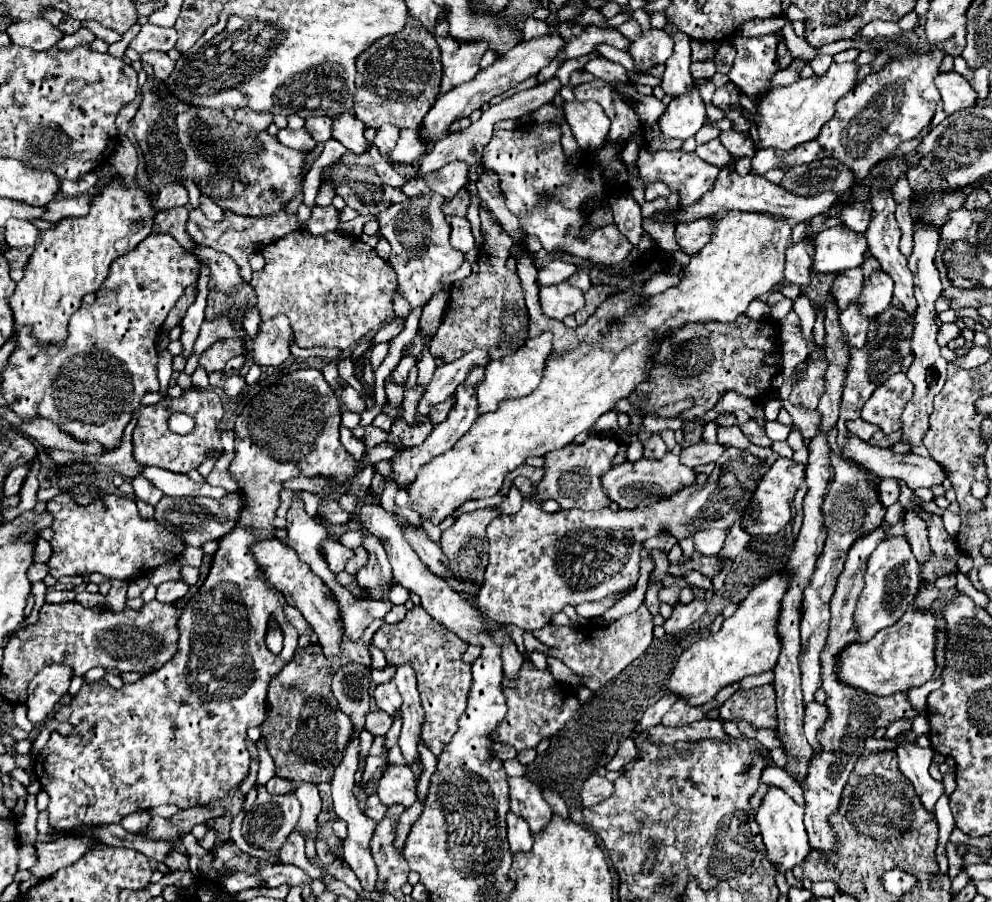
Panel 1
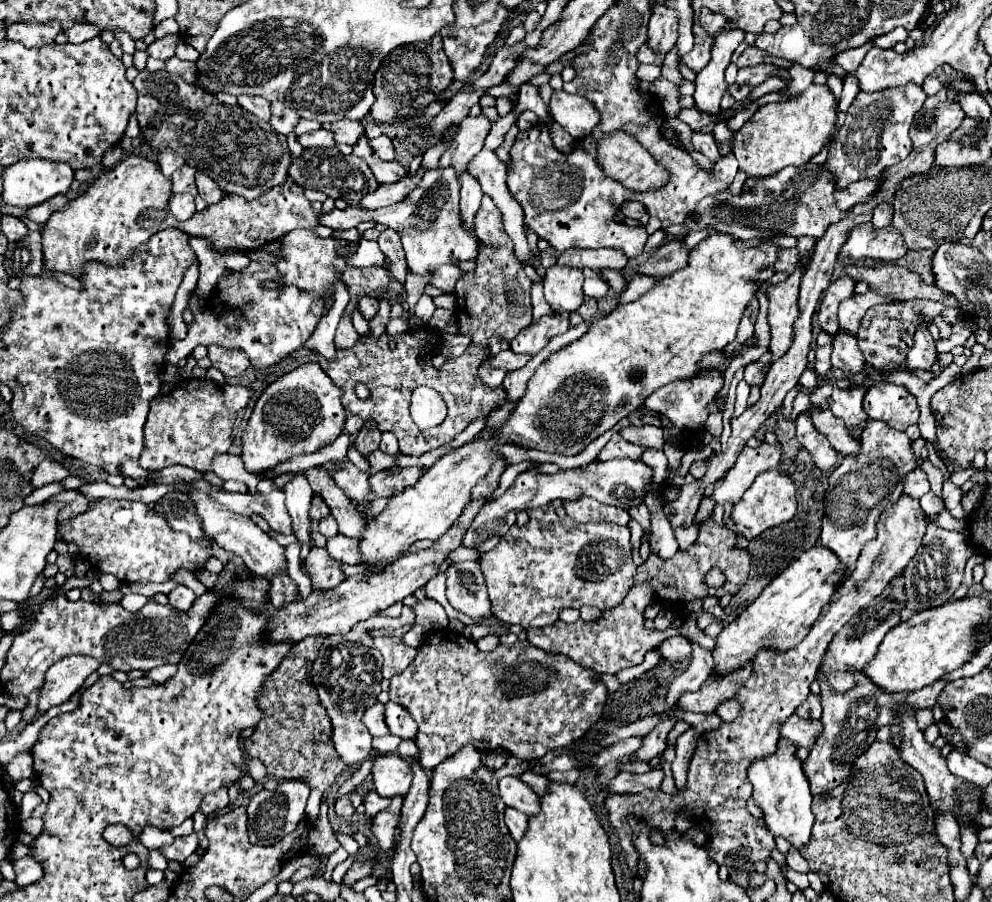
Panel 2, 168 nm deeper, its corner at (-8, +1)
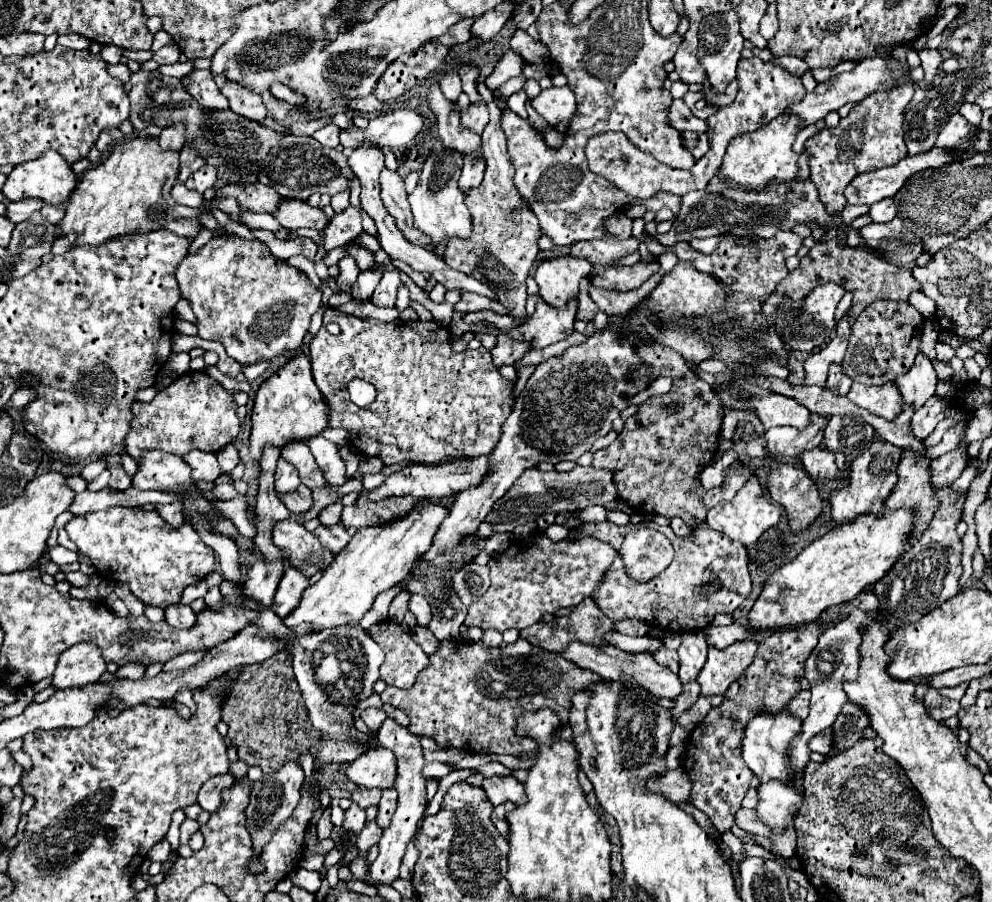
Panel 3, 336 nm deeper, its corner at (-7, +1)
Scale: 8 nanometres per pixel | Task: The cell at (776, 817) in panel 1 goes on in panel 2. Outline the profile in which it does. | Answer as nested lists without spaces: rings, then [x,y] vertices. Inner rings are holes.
[[[784,737],[778,741],[778,749],[774,755],[756,759],[748,767],[748,779],[754,785],[754,799],[764,809],[764,821],[768,831],[774,837],[784,837],[792,843],[792,847],[800,849],[808,843],[810,831],[814,825],[814,815],[810,811],[810,785],[806,783],[806,775],[802,771],[802,761],[796,759],[796,745]]]

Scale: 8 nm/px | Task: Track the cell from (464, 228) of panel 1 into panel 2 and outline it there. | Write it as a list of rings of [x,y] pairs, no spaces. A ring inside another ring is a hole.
[[[462,173],[460,175],[460,213],[464,219],[464,225],[468,231],[474,231],[474,213],[480,207],[480,199],[482,199],[482,189],[478,187],[478,181],[470,175],[470,173]]]

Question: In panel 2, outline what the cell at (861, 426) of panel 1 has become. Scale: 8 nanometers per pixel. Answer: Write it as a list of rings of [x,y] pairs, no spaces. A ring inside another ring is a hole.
[[[870,421],[862,435],[868,435],[862,439],[876,439],[870,435],[884,435],[884,445],[878,445],[876,441],[862,441],[862,451],[858,455],[844,457],[842,463],[828,477],[824,499],[826,513],[822,519],[820,543],[832,549],[838,559],[848,565],[846,575],[850,575],[850,571],[854,569],[862,547],[870,539],[874,539],[876,523],[884,507],[894,503],[902,495],[902,479],[918,467],[914,463],[912,441],[906,437],[906,433],[894,431],[882,421]]]

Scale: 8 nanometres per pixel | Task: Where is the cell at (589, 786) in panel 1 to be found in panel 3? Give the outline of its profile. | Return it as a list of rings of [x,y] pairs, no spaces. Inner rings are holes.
[[[667,769],[661,777],[653,775],[647,781],[647,789],[653,793],[661,793],[665,799],[673,801],[673,803],[683,803],[689,799],[689,777],[683,769]]]

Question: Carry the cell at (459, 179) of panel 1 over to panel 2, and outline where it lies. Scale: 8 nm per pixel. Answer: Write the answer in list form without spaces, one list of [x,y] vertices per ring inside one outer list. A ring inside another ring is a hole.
[[[484,115],[466,117],[458,125],[458,135],[440,157],[440,167],[454,167],[456,173],[464,173],[468,161],[484,147],[484,139],[490,131],[490,121]]]

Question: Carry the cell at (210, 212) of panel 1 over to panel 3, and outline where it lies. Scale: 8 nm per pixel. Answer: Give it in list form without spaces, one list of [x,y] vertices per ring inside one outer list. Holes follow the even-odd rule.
[[[201,167],[199,171],[195,171],[189,179],[187,179],[187,187],[197,191],[197,193],[205,193],[207,189],[215,189],[215,183],[217,183],[217,171],[213,171],[213,167]]]

